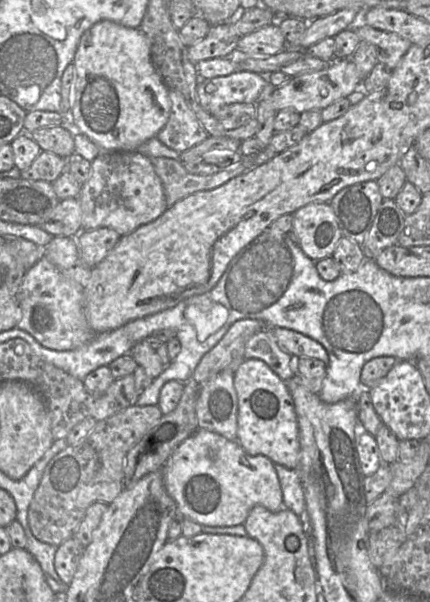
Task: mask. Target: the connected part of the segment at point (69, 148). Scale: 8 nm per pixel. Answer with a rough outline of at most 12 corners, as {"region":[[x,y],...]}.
{"region":[[61,126],[27,133],[42,151],[67,159],[74,135]]}

